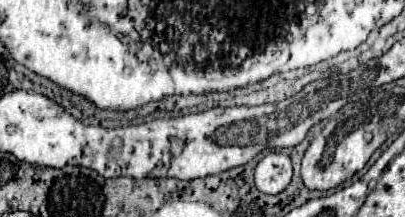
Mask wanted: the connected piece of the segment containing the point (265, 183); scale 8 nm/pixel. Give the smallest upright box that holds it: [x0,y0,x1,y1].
[255,152,291,194]

